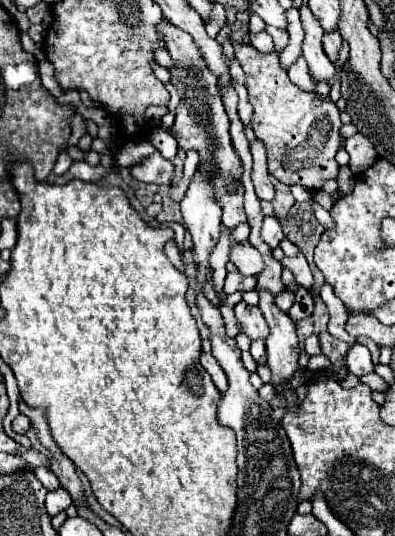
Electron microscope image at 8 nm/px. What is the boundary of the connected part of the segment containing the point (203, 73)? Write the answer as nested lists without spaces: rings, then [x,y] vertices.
[[[162,18],[156,30],[160,32],[166,44],[166,50],[170,58],[174,60],[174,66],[170,68],[170,76],[172,76],[170,82],[180,94],[180,104],[176,106],[176,120],[170,132],[178,140],[178,148],[184,152],[196,150],[200,154],[200,162],[202,158],[206,158],[206,154],[214,154],[214,162],[218,162],[218,174],[214,174],[214,198],[218,198],[218,204],[222,206],[222,224],[226,228],[234,228],[240,222],[246,222],[246,212],[242,206],[244,186],[240,182],[244,168],[230,140],[230,120],[226,116],[226,110],[218,92],[218,78],[214,78],[206,62],[202,62],[202,54],[198,54],[198,46],[194,46],[194,40],[190,38],[190,34],[186,34],[184,30],[178,30],[178,26],[166,22],[166,18]]]

